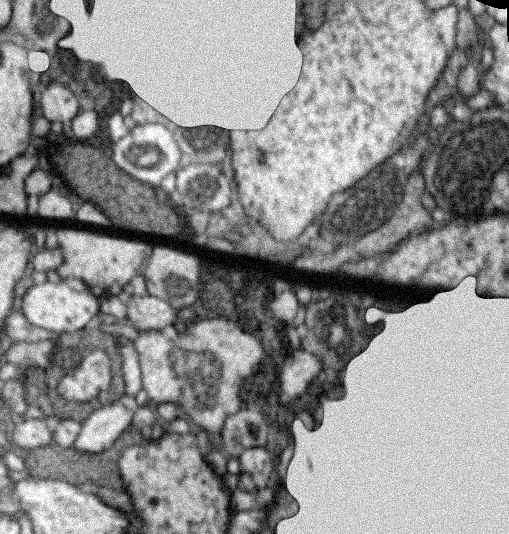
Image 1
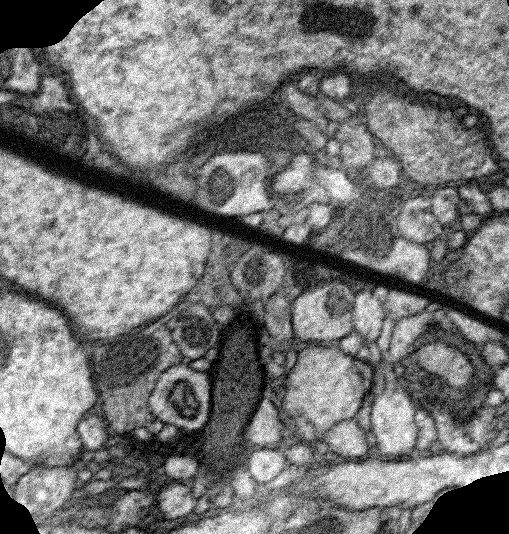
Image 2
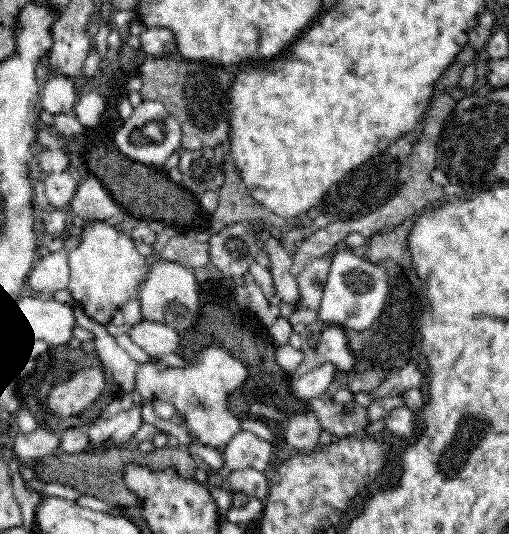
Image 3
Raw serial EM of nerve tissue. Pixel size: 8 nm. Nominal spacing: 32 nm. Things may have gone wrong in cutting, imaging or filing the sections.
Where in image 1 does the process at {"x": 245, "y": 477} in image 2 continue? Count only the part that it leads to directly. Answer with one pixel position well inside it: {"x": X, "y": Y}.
{"x": 38, "y": 184}

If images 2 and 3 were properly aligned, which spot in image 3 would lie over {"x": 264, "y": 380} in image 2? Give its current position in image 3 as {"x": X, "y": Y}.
{"x": 133, "y": 217}

